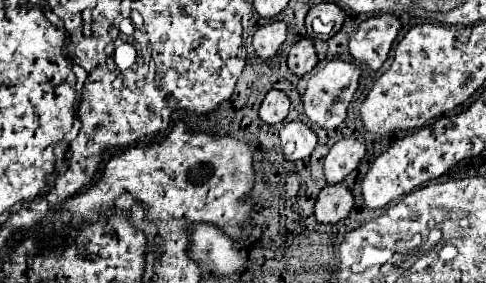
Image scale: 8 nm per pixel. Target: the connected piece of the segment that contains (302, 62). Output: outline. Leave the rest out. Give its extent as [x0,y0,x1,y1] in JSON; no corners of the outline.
[288,37,318,75]

